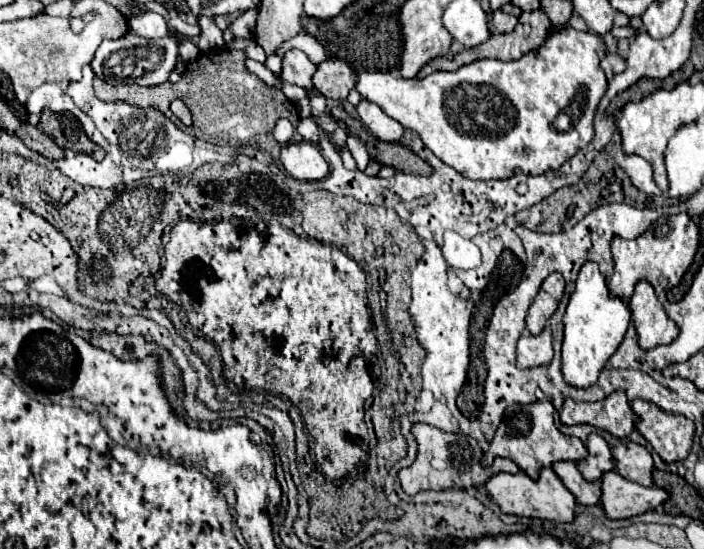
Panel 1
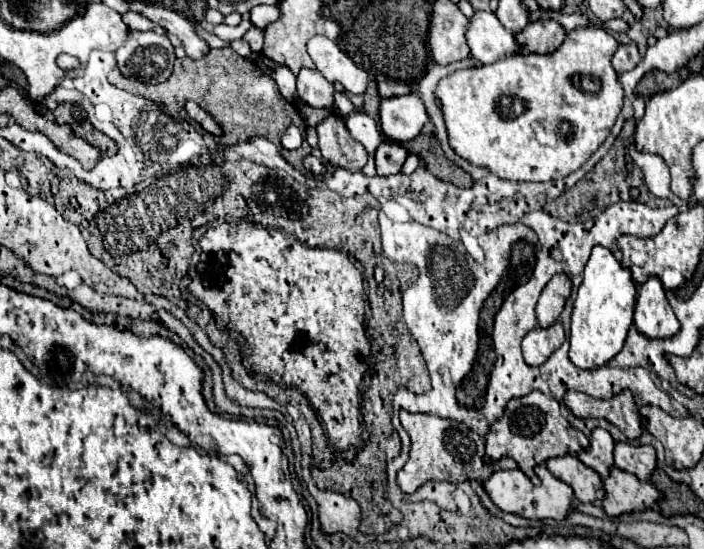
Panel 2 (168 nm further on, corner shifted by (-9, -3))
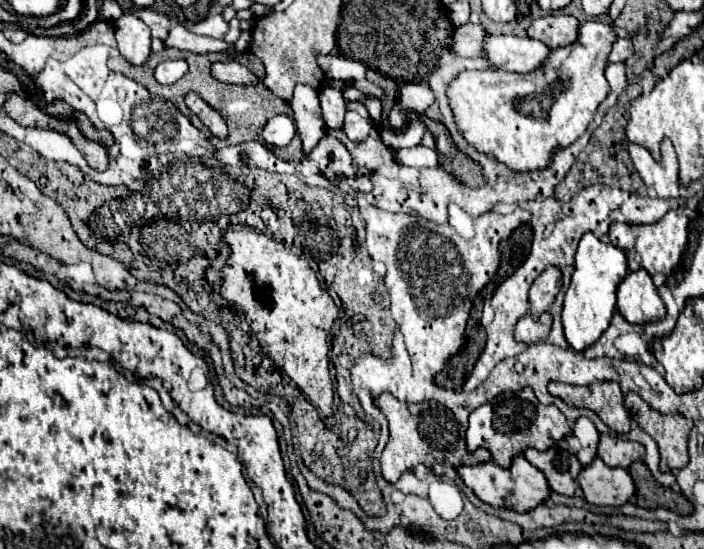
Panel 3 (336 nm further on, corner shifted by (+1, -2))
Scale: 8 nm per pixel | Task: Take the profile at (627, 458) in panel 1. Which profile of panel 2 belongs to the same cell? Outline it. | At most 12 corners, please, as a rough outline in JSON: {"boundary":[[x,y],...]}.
{"boundary":[[616,443],[614,465],[648,481],[656,467],[652,445]]}

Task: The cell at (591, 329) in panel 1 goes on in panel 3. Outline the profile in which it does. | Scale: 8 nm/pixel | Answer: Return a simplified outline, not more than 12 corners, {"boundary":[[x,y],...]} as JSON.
{"boundary":[[586,232],[562,324],[584,352],[610,326],[628,274],[620,248]]}

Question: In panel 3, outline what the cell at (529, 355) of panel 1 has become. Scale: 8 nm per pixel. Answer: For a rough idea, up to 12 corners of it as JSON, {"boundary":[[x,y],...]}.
{"boundary":[[552,316],[520,318],[514,338],[524,344],[542,342],[552,328]]}

